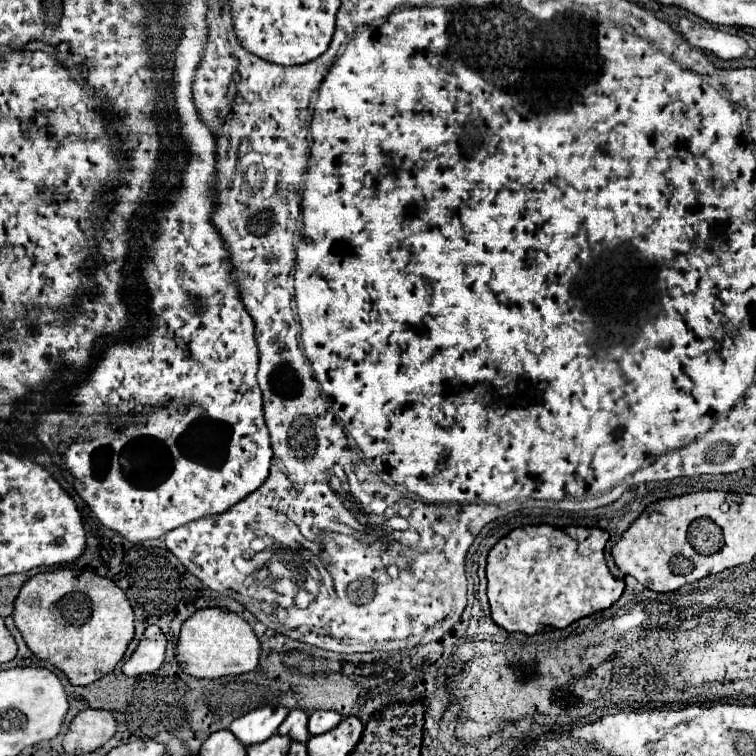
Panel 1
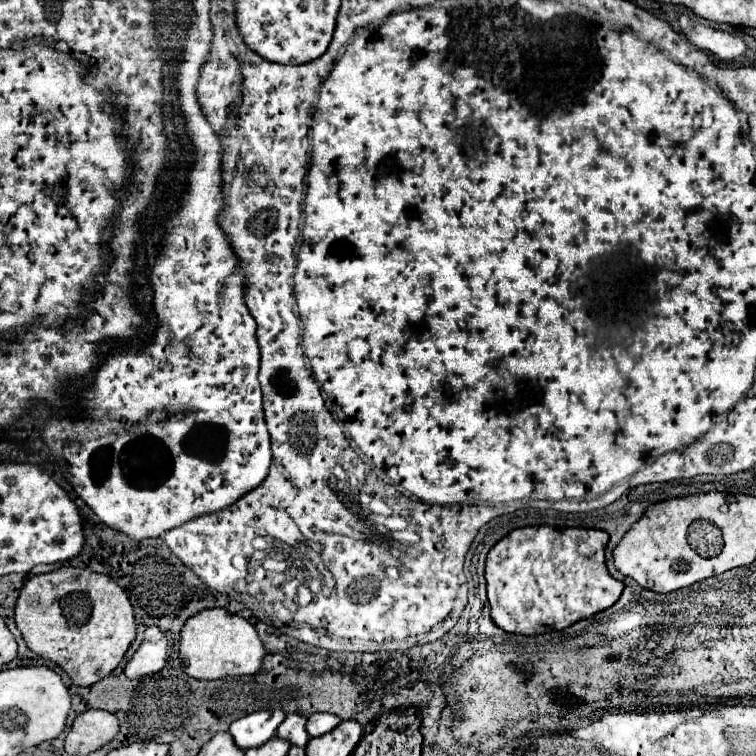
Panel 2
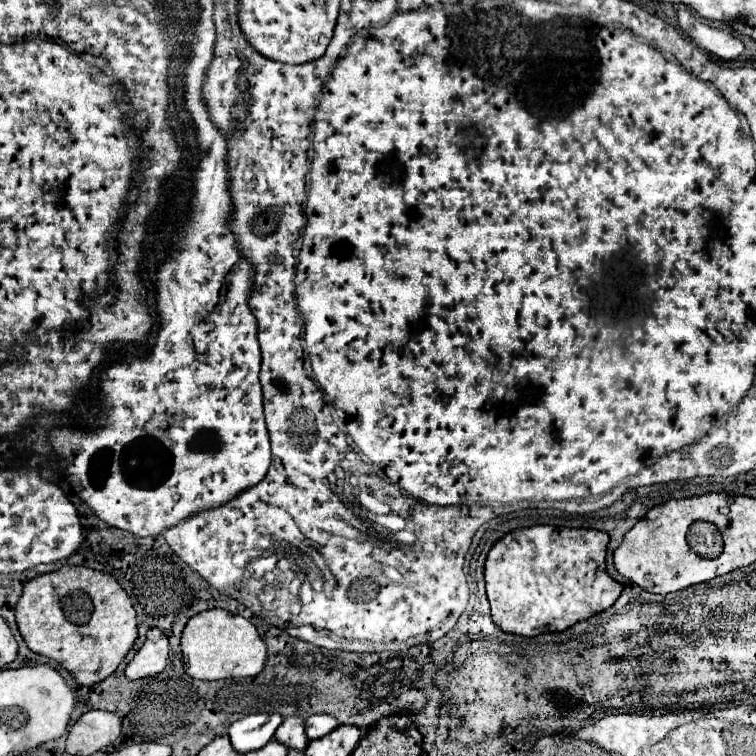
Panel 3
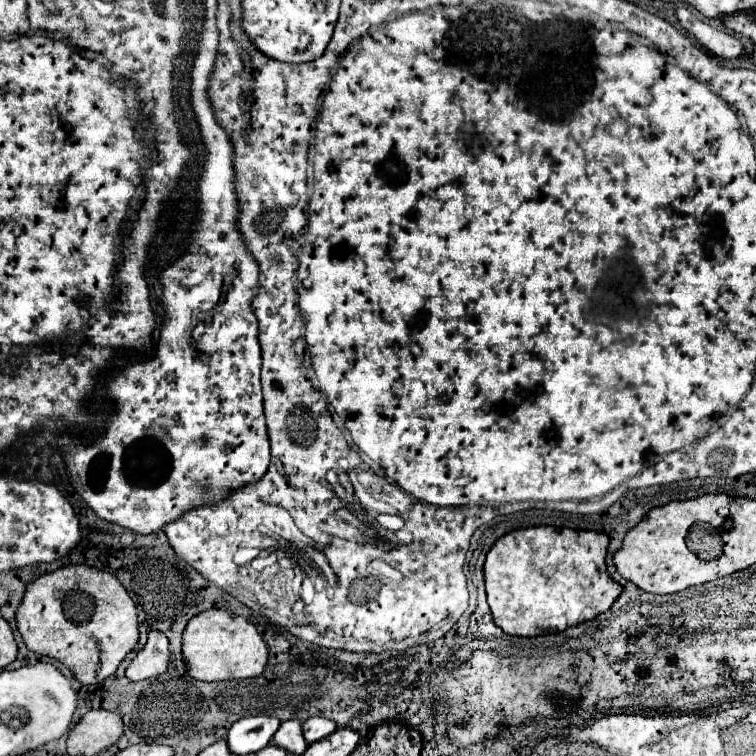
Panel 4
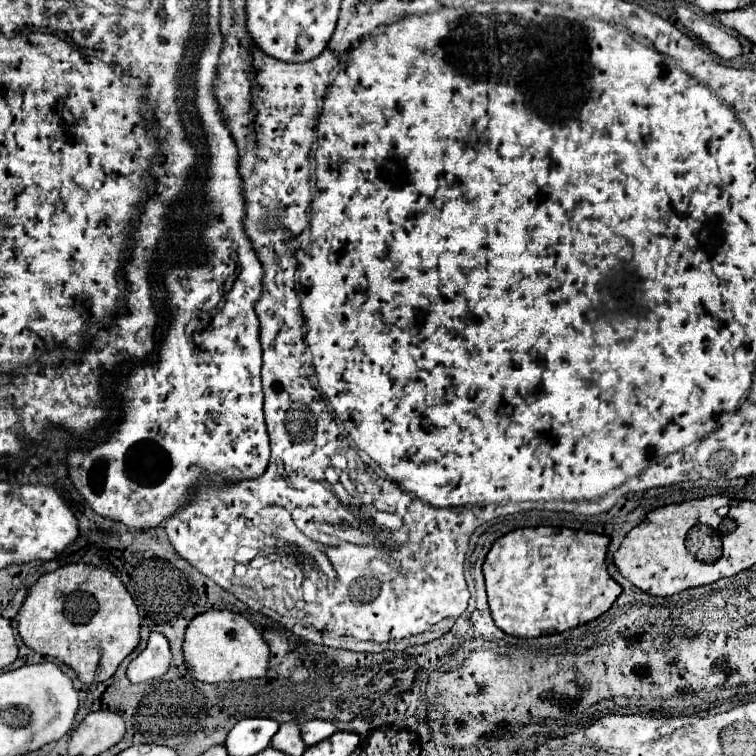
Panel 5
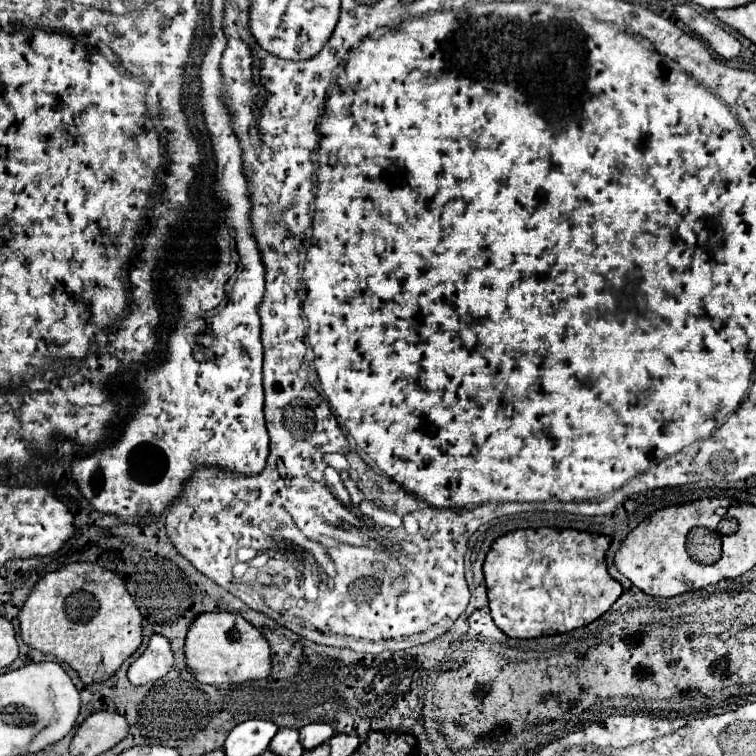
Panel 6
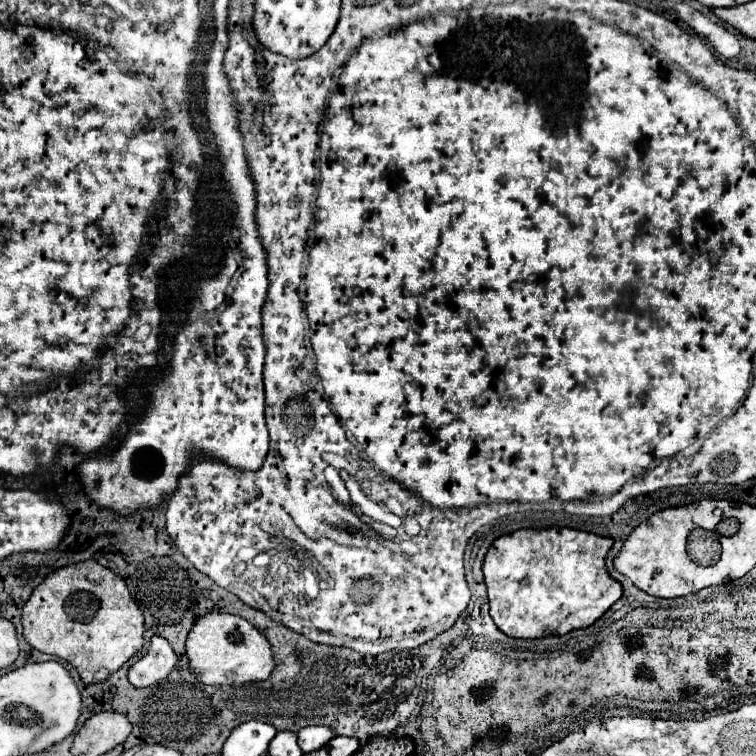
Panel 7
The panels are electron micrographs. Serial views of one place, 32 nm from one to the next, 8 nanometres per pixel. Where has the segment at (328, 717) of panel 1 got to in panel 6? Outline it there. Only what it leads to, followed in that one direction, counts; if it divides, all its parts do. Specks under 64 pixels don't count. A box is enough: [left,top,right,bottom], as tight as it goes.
[300,724,334,750]

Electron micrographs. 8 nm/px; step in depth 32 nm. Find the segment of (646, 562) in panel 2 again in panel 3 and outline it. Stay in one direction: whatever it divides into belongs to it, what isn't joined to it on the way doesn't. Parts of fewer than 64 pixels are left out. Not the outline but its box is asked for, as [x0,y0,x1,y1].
[614,494,728,594]

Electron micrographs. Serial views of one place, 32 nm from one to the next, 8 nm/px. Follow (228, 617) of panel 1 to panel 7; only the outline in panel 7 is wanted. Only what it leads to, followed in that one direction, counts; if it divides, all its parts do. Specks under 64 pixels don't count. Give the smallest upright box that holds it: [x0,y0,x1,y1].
[186,614,276,686]

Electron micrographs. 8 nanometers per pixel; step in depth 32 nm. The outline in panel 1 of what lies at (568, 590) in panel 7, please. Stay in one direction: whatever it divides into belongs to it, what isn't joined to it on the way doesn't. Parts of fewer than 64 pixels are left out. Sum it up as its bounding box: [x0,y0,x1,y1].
[486,524,624,634]

